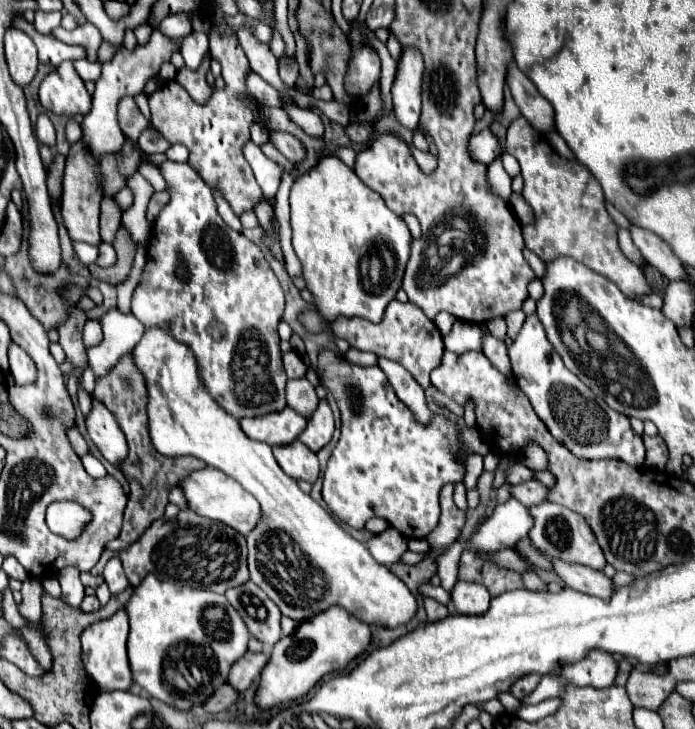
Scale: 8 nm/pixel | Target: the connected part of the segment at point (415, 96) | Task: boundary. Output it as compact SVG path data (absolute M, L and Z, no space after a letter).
M410 46L402 48L396 66L396 76L392 82L392 100L398 120L412 130L418 126L420 118L422 74L424 74L424 60L420 58L420 50L412 50Z

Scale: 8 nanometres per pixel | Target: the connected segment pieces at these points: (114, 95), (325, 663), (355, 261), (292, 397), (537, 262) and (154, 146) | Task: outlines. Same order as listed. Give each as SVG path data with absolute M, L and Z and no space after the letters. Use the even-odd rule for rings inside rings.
M156 30L156 32L152 32L152 36L146 44L142 44L142 46L138 44L134 50L120 48L112 60L104 62L102 76L98 78L96 90L92 94L92 108L80 124L82 126L82 142L88 146L88 154L96 162L100 162L104 154L120 150L124 144L124 134L122 134L117 120L118 100L124 96L140 94L144 90L146 82L158 74L162 62L170 60L172 54L180 50L182 42L184 42L184 38L168 38L166 34Z
M340 606L328 608L324 614L316 614L314 618L302 622L292 636L282 638L274 646L272 658L260 674L260 684L254 694L256 706L260 710L270 710L282 702L294 702L306 696L322 676L344 670L348 662L368 646L368 642L368 624L352 618L352 614L340 610Z
M324 156L318 162L318 166L304 172L300 178L296 178L292 192L290 192L290 210L292 210L292 218L290 218L292 246L302 262L302 274L308 284L308 290L314 294L316 306L320 308L324 318L334 320L336 316L346 316L346 318L360 316L360 318L366 318L372 322L380 322L386 304L396 296L398 288L402 286L404 268L408 264L410 248L412 248L412 240L414 240L406 222L402 220L402 216L392 214L388 210L384 198L380 198L380 194L376 194L372 188L368 188L356 176L356 172L352 168L348 168L336 156ZM356 266L360 266L360 274L362 274L366 290L374 292L374 294L364 294L364 286L360 286L360 274L356 274ZM394 272L396 272L396 282L392 282L392 286L388 286L390 280L394 278ZM386 286L388 286L388 290L384 290ZM380 290L384 290L384 294L378 294Z
M298 378L298 380L288 380L288 384L286 384L286 402L300 416L308 418L308 414L312 414L312 410L316 410L320 400L316 396L314 386L306 378Z
M524 246L524 258L526 258L528 264L532 266L534 274L536 274L538 278L542 278L542 274L544 274L544 262L542 262L540 258L536 258L536 254L532 254L532 250L528 250L528 246Z
M144 132L138 138L138 144L144 152L166 152L170 146L160 134L154 134L154 132Z

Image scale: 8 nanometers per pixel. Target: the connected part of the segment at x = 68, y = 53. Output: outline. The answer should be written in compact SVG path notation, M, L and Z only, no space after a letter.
M26 30L26 32L34 38L42 62L46 60L48 64L58 66L58 64L64 62L64 60L86 58L84 48L80 48L80 46L68 46L68 44L64 44L64 42L52 38L52 36L42 36L42 34L38 34L36 30Z

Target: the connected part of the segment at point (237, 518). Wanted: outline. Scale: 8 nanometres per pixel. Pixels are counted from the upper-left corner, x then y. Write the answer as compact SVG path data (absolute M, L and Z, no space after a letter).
M206 466L204 470L196 470L194 474L190 474L180 488L186 494L188 500L188 508L192 508L194 512L198 512L200 516L206 516L210 520L220 520L228 526L232 526L234 530L238 530L240 534L250 534L250 530L254 530L254 526L258 526L258 522L262 520L260 514L260 506L256 502L256 498L252 494L248 494L242 486L238 486L232 478L228 478L224 472Z

